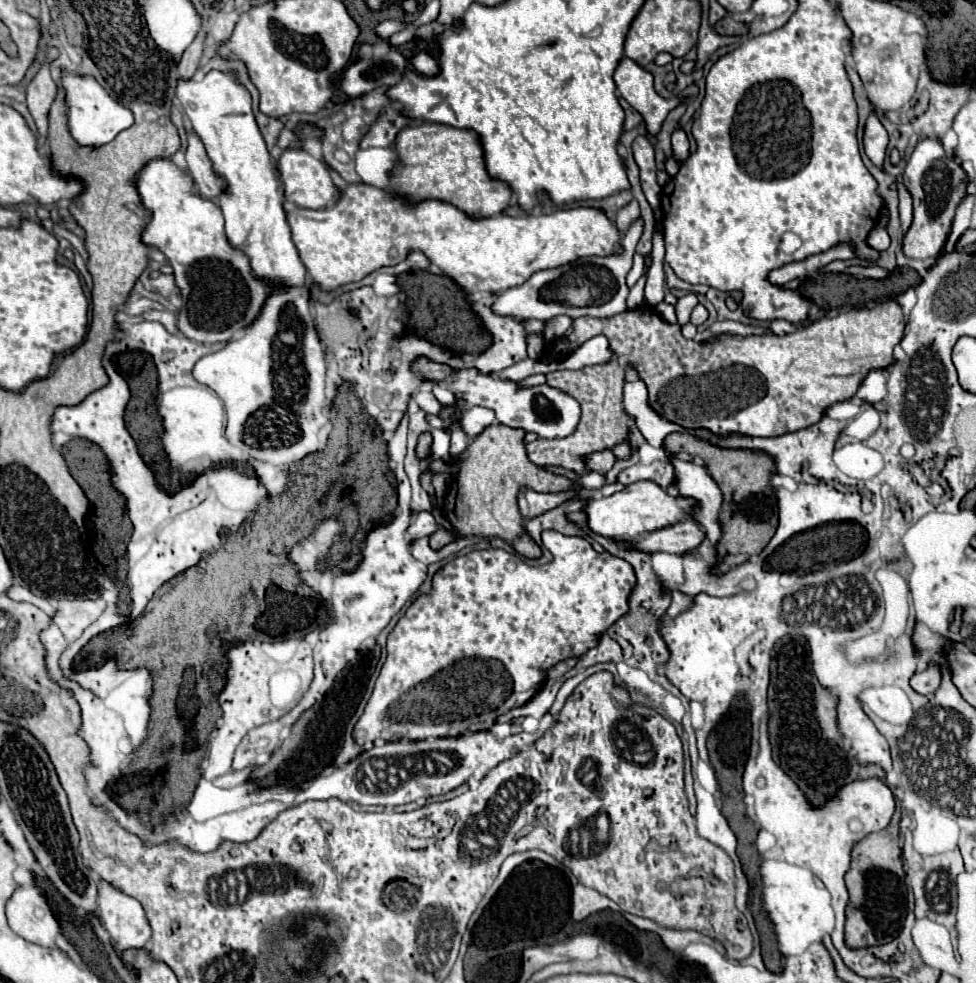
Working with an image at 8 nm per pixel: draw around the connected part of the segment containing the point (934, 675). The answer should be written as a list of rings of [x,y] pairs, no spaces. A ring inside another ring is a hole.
[[[929,666],[925,668],[923,672],[917,672],[913,678],[911,678],[911,688],[917,692],[917,694],[923,694],[923,696],[929,696],[933,694],[937,688],[939,688],[939,682],[941,682],[941,676],[939,676],[939,668],[937,666]]]

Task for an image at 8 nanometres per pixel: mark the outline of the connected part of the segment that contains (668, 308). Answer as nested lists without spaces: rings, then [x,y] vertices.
[[[663,301],[656,306],[655,310],[666,322],[670,324],[677,323],[674,305],[667,304]]]

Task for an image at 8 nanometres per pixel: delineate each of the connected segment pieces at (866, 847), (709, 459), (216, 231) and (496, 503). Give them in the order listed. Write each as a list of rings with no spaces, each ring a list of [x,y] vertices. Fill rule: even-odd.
[[[899,812],[889,822],[889,828],[871,832],[851,850],[851,868],[845,884],[849,904],[845,910],[845,944],[847,948],[871,948],[895,940],[907,916],[907,884],[899,850]]]
[[[669,434],[663,440],[663,448],[675,456],[679,452],[687,452],[689,456],[697,456],[705,462],[709,476],[719,484],[723,492],[723,508],[719,510],[719,526],[723,528],[723,536],[717,544],[717,564],[711,568],[717,576],[723,576],[733,566],[743,564],[749,556],[759,554],[767,542],[773,538],[777,528],[777,498],[769,486],[771,472],[775,462],[761,452],[751,450],[721,450],[707,442],[697,440],[695,436],[683,434]]]
[[[155,158],[143,164],[139,176],[135,178],[135,188],[139,192],[141,204],[151,212],[151,220],[141,230],[141,242],[165,254],[173,268],[175,284],[185,302],[185,308],[181,308],[177,314],[177,328],[181,334],[201,344],[229,342],[235,334],[239,336],[247,324],[255,322],[255,316],[259,316],[259,308],[263,308],[267,296],[273,292],[273,286],[267,280],[253,276],[247,254],[241,248],[229,244],[219,204],[197,194],[193,190],[193,178],[171,158]]]
[[[493,424],[483,434],[475,436],[473,442],[469,442],[467,454],[459,460],[461,472],[453,478],[451,488],[445,496],[445,516],[453,528],[451,530],[439,528],[435,534],[429,536],[429,546],[433,550],[441,550],[445,544],[453,542],[455,538],[495,536],[515,544],[515,550],[521,556],[527,556],[527,558],[541,556],[541,548],[525,534],[523,516],[517,506],[517,492],[525,486],[537,492],[561,492],[561,490],[571,490],[579,486],[531,464],[525,452],[523,436],[525,436],[523,430],[507,428],[503,424]]]

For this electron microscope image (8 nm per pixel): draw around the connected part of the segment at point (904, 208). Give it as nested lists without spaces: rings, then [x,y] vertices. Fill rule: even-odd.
[[[899,182],[897,184],[899,186],[899,214],[901,214],[901,228],[903,228],[903,232],[907,232],[907,228],[911,226],[911,214],[913,214],[913,210],[911,210],[911,196],[909,196],[909,192],[905,190],[905,186]]]

